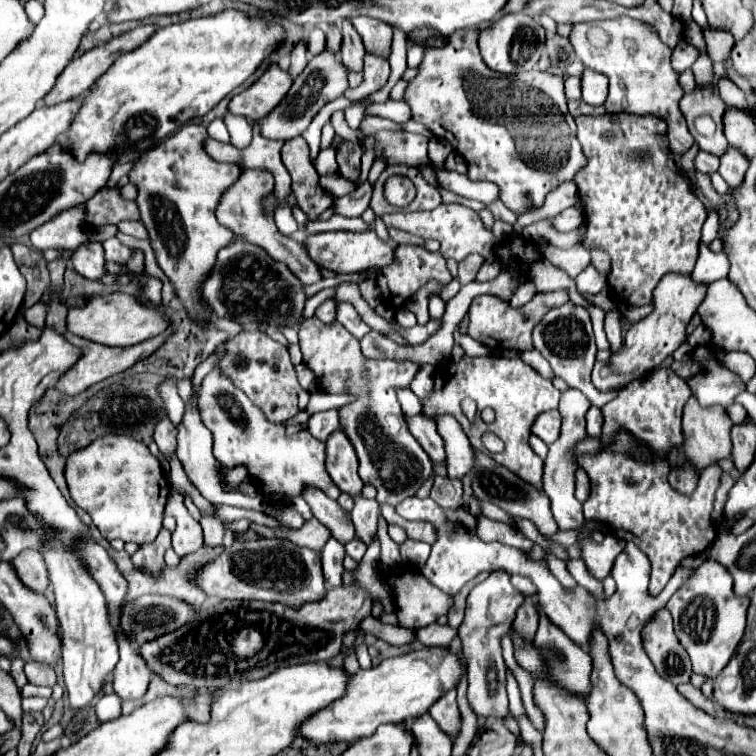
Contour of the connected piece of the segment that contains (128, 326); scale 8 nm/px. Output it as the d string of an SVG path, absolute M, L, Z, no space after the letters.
M113 292L107 296L87 296L87 304L81 308L69 308L67 314L67 330L75 336L107 344L107 346L131 346L139 344L143 340L149 340L151 336L161 334L167 328L167 318L161 312L149 310L143 304L137 302L135 296Z

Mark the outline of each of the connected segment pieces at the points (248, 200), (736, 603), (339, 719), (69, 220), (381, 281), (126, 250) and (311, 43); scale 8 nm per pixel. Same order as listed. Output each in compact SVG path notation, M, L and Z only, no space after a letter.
M249 168L241 174L241 178L233 184L231 190L227 190L223 194L223 200L217 208L217 220L221 224L225 224L227 228L231 228L237 236L241 236L243 240L261 246L273 260L279 260L283 264L287 264L287 268L303 282L303 284L315 284L319 282L323 276L319 272L319 266L307 256L305 248L301 242L295 240L287 240L285 236L279 234L279 230L275 228L273 218L265 216L261 210L261 198L269 192L273 192L273 176L271 172L265 172L263 168Z
M711 558L705 560L701 566L697 566L691 578L685 580L679 586L679 590L671 596L667 608L673 614L675 634L691 656L693 672L715 678L727 666L745 630L747 604L749 604L747 596L737 596L733 592L731 572Z
M443 646L419 648L403 656L387 658L379 666L373 666L369 670L361 668L357 674L353 674L341 698L333 700L329 706L303 720L297 730L297 738L313 744L355 742L363 736L373 734L379 724L399 724L427 712L429 706L439 696L443 696L443 692L457 686L459 676L461 666L457 656L449 654Z
M83 204L79 208L63 212L63 216L55 216L55 220L49 220L47 224L43 224L43 228L35 228L35 232L31 232L29 236L33 248L39 252L45 252L49 248L75 250L79 244L85 244L89 240L89 232L83 228L81 212Z
M399 244L395 248L395 260L379 270L377 274L377 286L381 288L381 300L401 300L401 306L417 292L419 284L423 280L435 278L441 284L451 282L451 272L445 266L445 258L439 252L429 252L423 246L411 246L411 244Z
M117 238L105 240L103 248L105 248L105 260L107 262L117 262L117 264L125 264L133 254L133 250L129 246L121 244Z
M313 28L313 32L307 36L307 48L309 48L311 56L319 54L325 48L325 34L319 28Z

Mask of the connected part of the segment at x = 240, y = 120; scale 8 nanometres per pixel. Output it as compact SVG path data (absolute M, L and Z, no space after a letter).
M227 112L223 116L223 122L231 134L231 144L239 150L247 148L247 144L251 144L251 120L245 116L237 116Z

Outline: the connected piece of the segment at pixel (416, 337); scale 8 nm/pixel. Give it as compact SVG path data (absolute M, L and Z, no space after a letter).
M429 320L427 324L417 324L417 326L413 326L413 328L409 328L409 330L399 330L401 334L403 334L403 338L409 342L409 344L421 344L421 342L425 342L427 338L429 338L429 334L431 332L435 332L435 328L439 328L439 320Z

